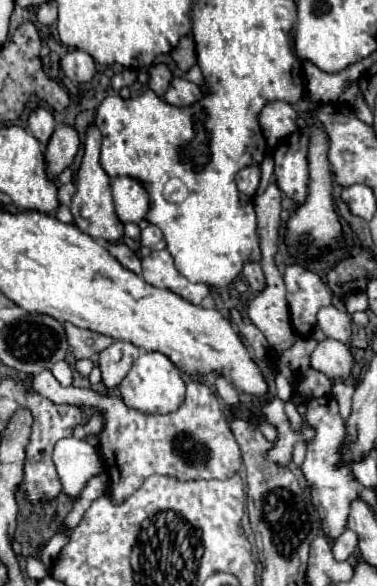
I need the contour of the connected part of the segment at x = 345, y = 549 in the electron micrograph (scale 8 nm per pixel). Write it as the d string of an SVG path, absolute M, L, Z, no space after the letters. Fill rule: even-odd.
M344 530L334 542L332 542L332 550L334 556L338 560L346 560L350 554L356 552L356 544L358 544L358 536L352 530Z

